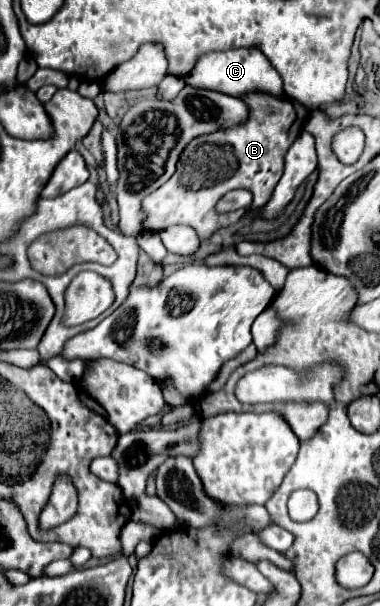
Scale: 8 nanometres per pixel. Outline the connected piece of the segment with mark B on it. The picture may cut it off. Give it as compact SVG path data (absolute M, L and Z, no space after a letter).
M260 91L246 93L242 99L250 113L246 123L192 139L180 153L174 177L142 201L142 209L148 213L146 229L158 233L172 225L188 225L200 239L208 239L216 229L234 225L248 211L238 209L220 215L216 203L224 193L232 189L248 189L254 195L250 209L260 209L270 201L274 187L282 177L284 155L292 141L302 133L310 109L292 97L266 99Z

